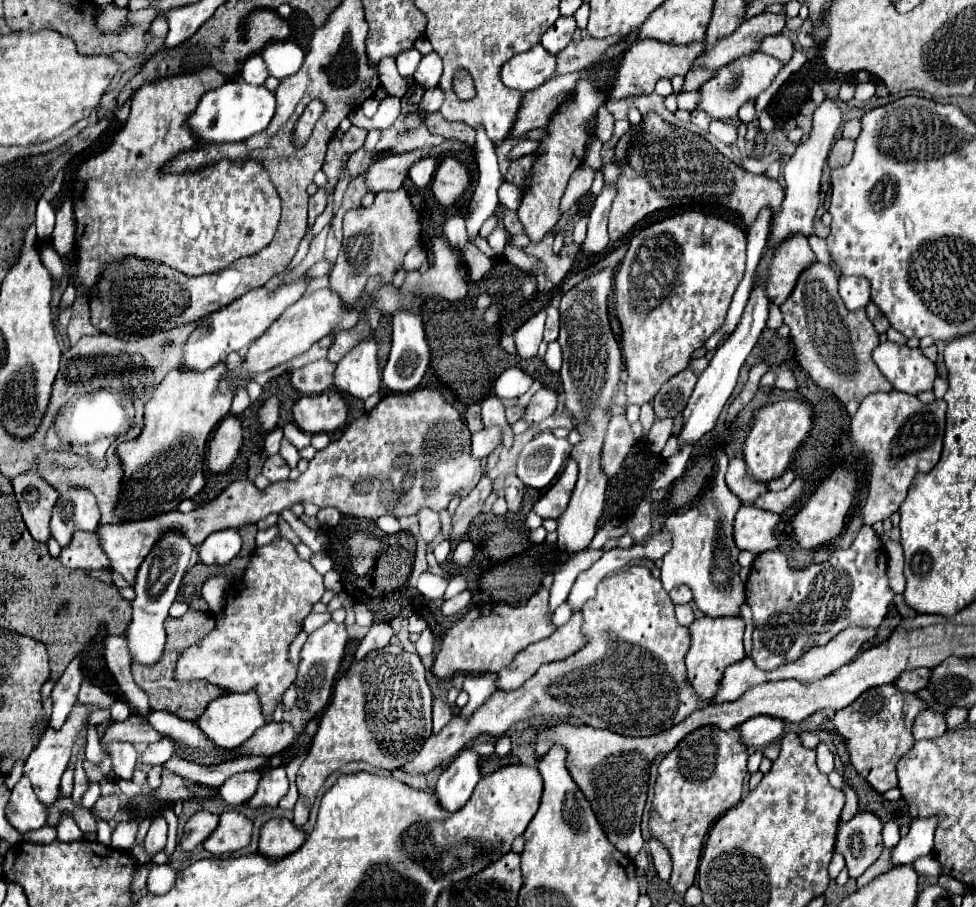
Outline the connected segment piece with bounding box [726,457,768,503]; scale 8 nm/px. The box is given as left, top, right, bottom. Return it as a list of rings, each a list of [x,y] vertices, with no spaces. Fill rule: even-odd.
[[[732,457],[730,459],[730,465],[728,465],[728,473],[726,473],[726,485],[728,489],[742,501],[742,503],[748,503],[748,501],[756,501],[758,497],[762,497],[764,493],[768,493],[768,487],[766,483],[760,483],[756,479],[750,477],[748,469],[746,469],[746,463],[742,457]]]

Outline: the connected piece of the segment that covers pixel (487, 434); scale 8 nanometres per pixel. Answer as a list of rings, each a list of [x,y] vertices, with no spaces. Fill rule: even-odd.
[[[490,427],[490,429],[482,429],[478,433],[472,433],[472,445],[470,445],[470,453],[474,459],[482,459],[488,457],[496,445],[502,441],[500,429],[498,427]]]

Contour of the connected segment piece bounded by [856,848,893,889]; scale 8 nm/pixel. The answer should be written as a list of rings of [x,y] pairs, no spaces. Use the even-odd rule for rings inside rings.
[[[885,848],[878,860],[870,866],[859,878],[857,878],[857,888],[860,889],[874,877],[888,871],[891,868],[891,853],[893,848]]]

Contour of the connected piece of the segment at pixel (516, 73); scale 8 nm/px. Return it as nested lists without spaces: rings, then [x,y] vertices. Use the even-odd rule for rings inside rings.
[[[536,45],[504,63],[502,83],[528,93],[538,89],[544,81],[556,77],[556,65],[556,55],[548,53],[542,45]]]

